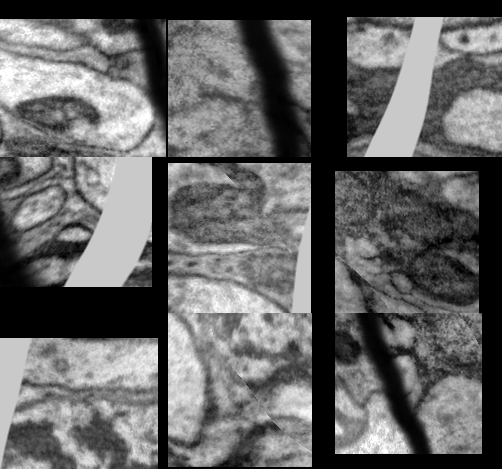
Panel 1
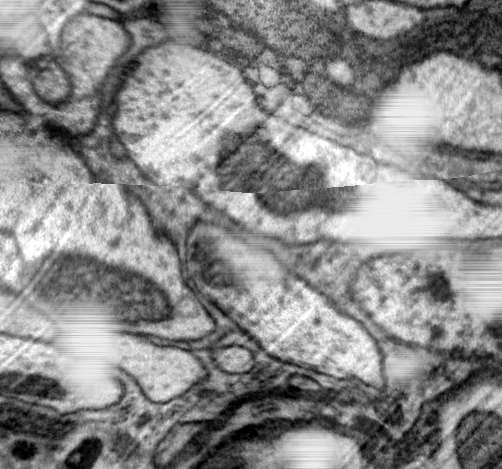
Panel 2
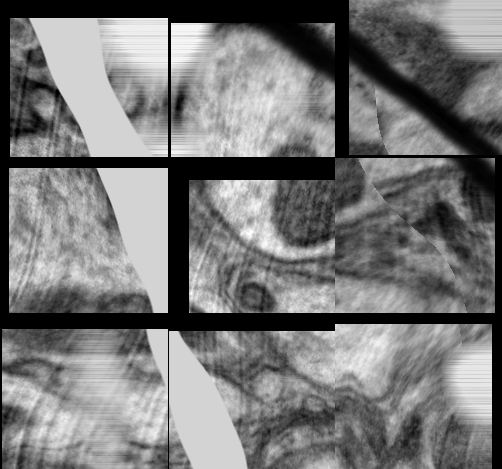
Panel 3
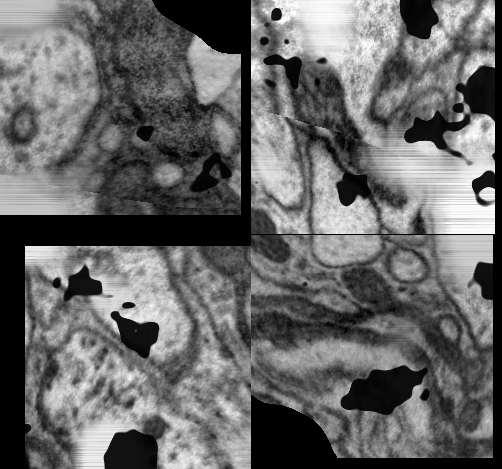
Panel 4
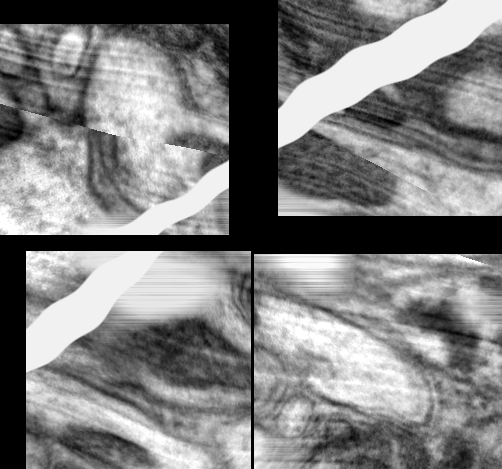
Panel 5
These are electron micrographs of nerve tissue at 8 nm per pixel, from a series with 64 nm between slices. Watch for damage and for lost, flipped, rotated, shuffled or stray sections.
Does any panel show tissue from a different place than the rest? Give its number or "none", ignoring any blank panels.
none

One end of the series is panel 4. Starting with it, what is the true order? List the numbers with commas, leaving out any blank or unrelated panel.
4, 2, 3, 5, 1

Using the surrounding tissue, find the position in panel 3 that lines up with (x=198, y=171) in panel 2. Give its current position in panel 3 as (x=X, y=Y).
(x=263, y=204)

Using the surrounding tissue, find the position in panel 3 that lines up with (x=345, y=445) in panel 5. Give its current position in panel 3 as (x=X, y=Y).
(x=319, y=429)

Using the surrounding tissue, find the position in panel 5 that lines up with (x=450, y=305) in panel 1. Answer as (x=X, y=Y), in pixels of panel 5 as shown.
(x=376, y=129)

